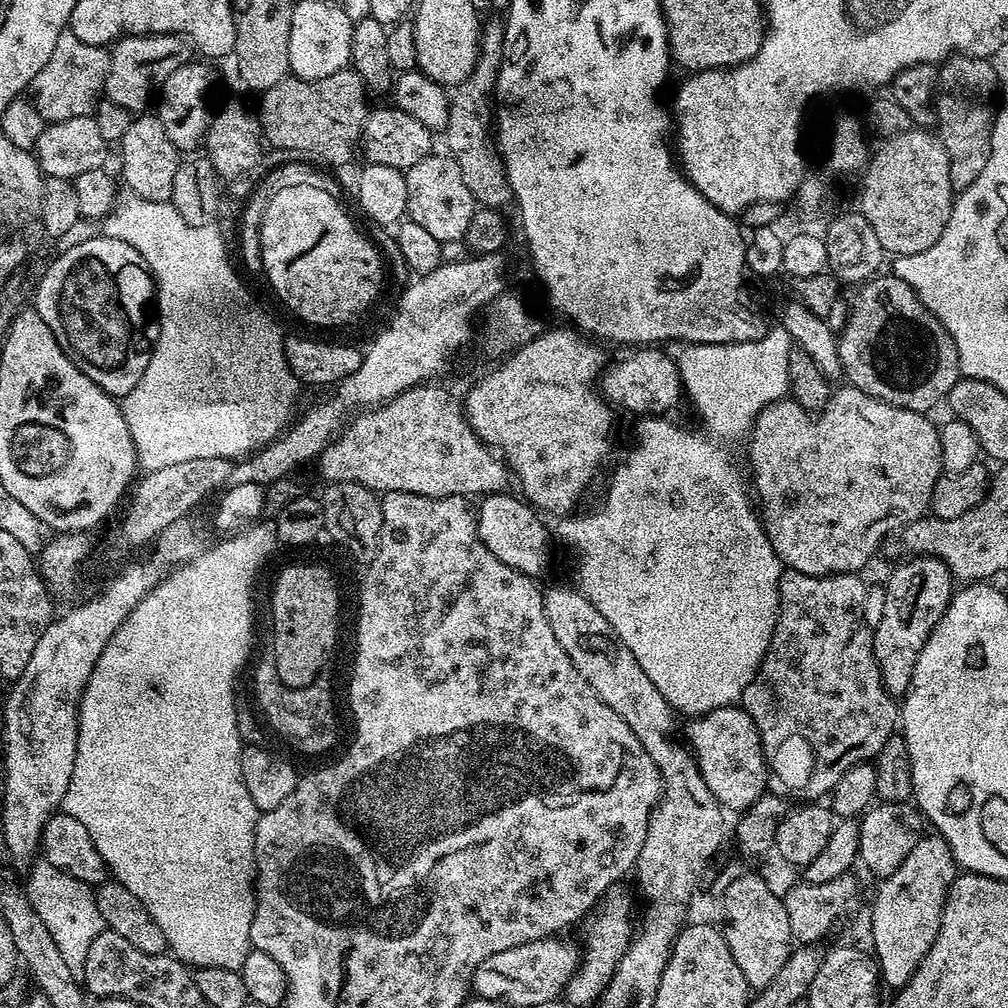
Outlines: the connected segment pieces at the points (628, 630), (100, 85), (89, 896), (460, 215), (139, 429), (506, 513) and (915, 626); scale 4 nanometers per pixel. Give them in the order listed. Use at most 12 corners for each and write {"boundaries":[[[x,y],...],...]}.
{"boundaries":[[[794,341],[681,347],[704,428],[637,419],[575,587],[677,713],[735,705],[782,565],[736,440]],[[58,36],[30,85],[44,121],[91,115],[109,51]],[[40,858],[26,891],[66,961],[83,977],[105,931],[96,893]],[[452,155],[404,172],[407,219],[463,240],[476,199]],[[124,194],[160,333],[122,397],[137,465],[235,461],[289,427],[285,333],[219,227]],[[519,495],[479,501],[476,533],[506,566],[540,578],[548,532]],[[913,555],[883,585],[872,634],[893,698],[954,591],[936,556]]]}

